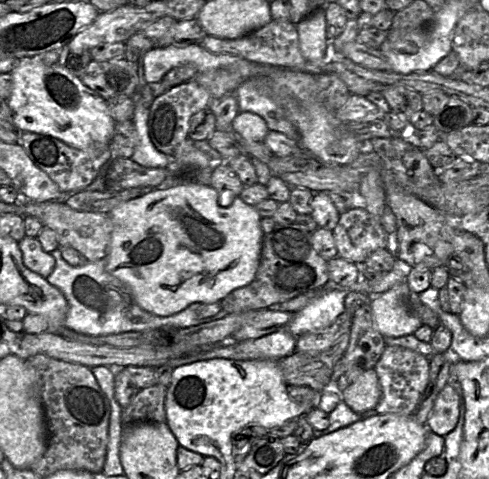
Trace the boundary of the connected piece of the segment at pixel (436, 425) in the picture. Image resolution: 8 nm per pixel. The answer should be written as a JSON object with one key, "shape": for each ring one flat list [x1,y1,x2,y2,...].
{"shape":[[446,384,436,397,429,413,426,427,437,435,451,432,458,420,461,408,461,395,451,384]]}

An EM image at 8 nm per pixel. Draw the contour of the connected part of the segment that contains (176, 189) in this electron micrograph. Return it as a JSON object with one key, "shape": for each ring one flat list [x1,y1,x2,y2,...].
{"shape":[[173,183,143,196,120,202,108,213,113,222,113,231,107,255,103,258,106,262,106,270,129,288,135,301,143,310,158,316,174,315,192,303,211,304,220,302,235,289,244,287,254,280,260,263,262,243,265,236,260,225,262,218,254,206,245,203,239,196,230,200,225,200,225,197,226,195,219,194,210,185]]}

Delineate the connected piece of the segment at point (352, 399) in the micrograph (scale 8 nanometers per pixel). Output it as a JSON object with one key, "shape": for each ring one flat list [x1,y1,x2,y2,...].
{"shape":[[374,369,364,371,341,393,341,399,356,413,372,410,381,398,381,387]]}

